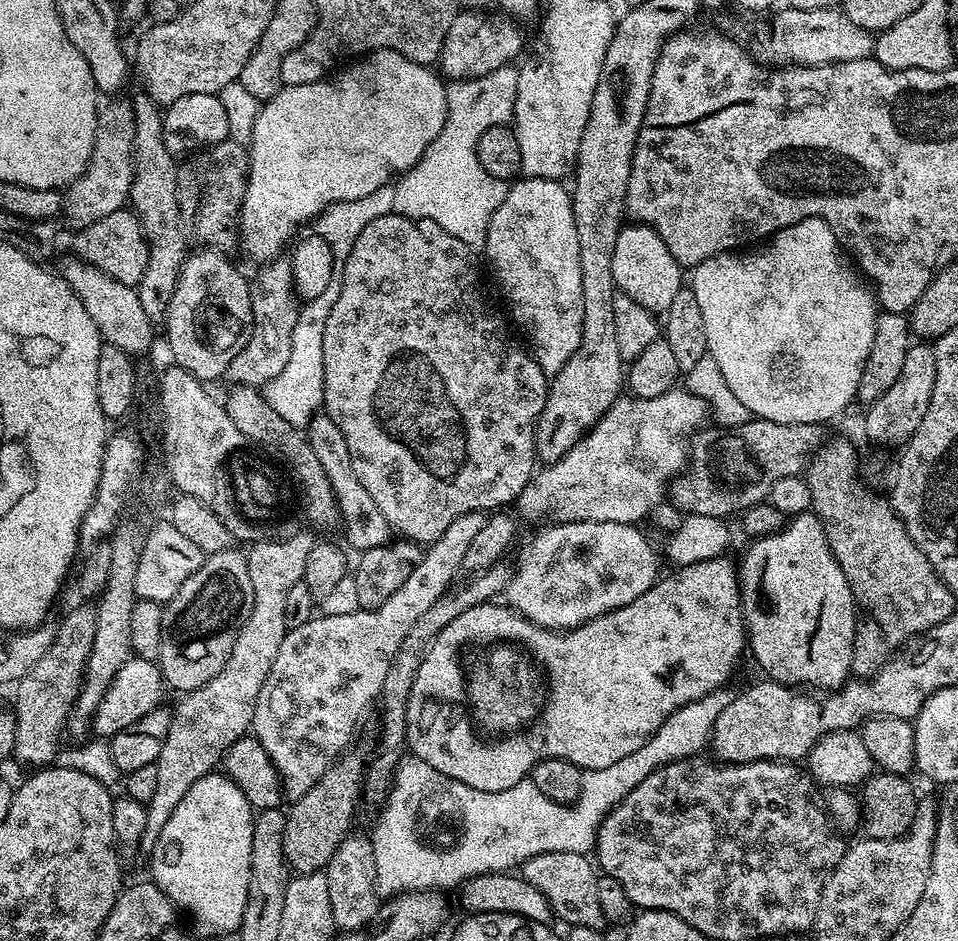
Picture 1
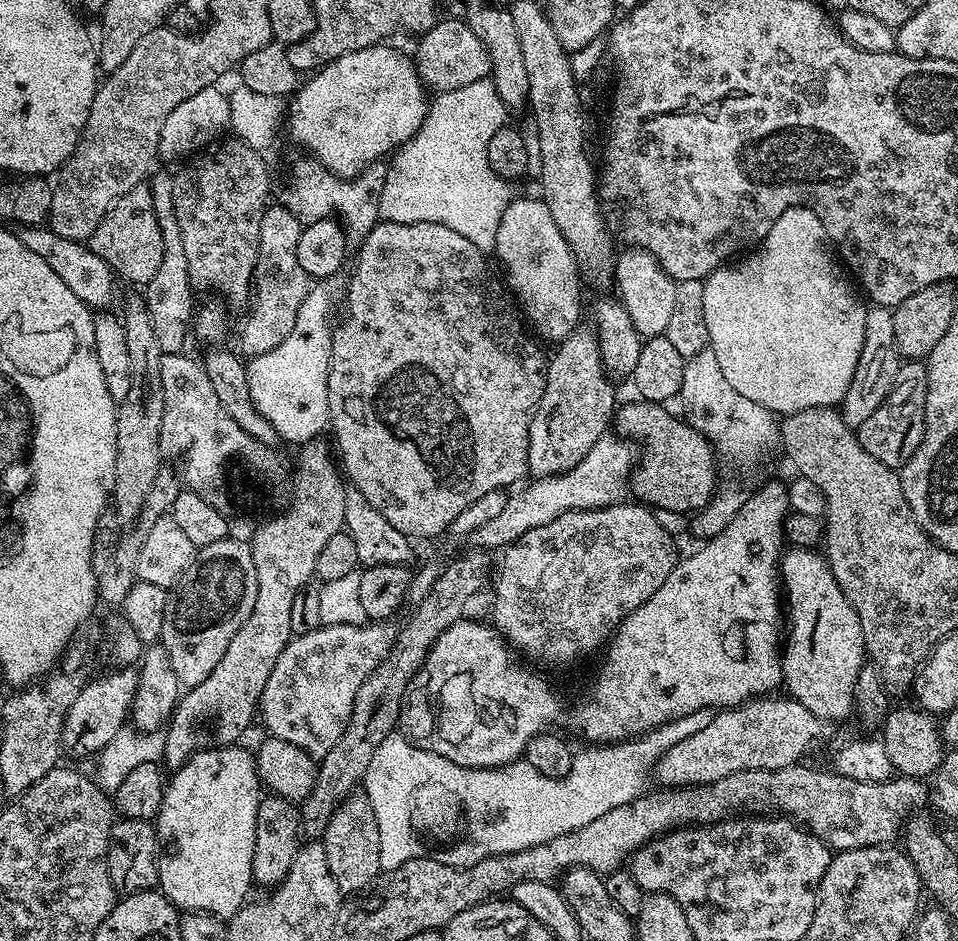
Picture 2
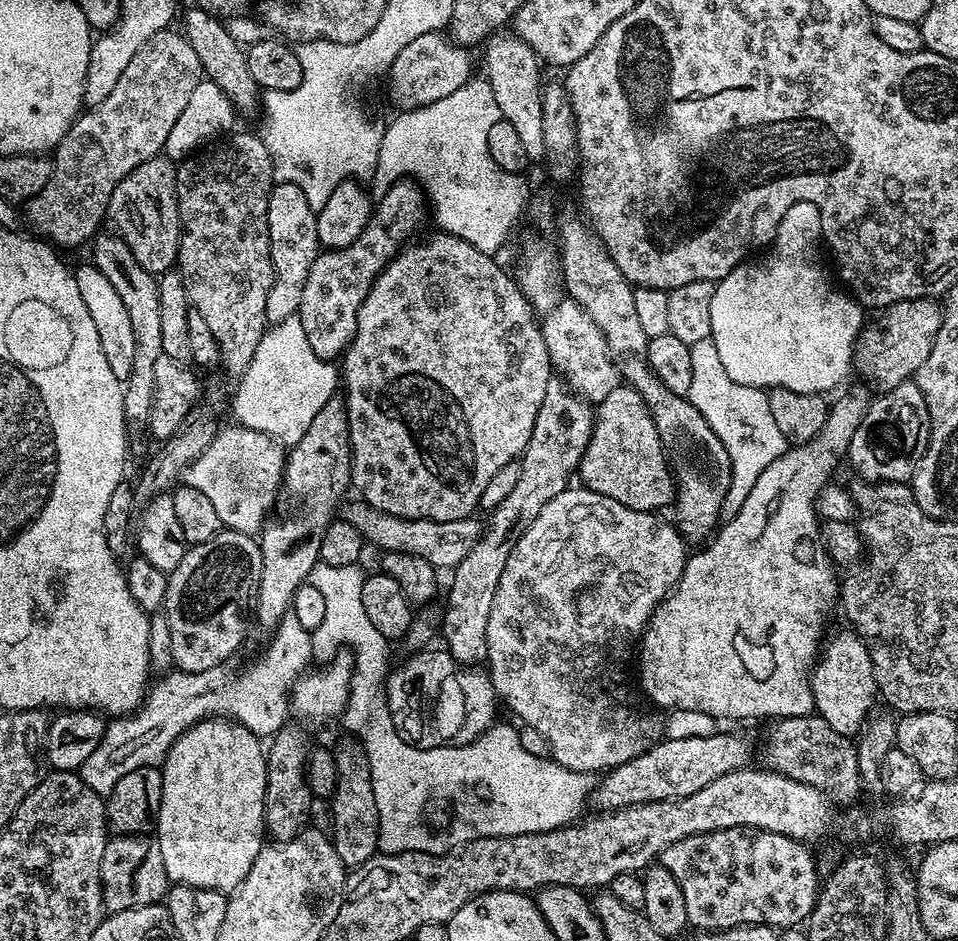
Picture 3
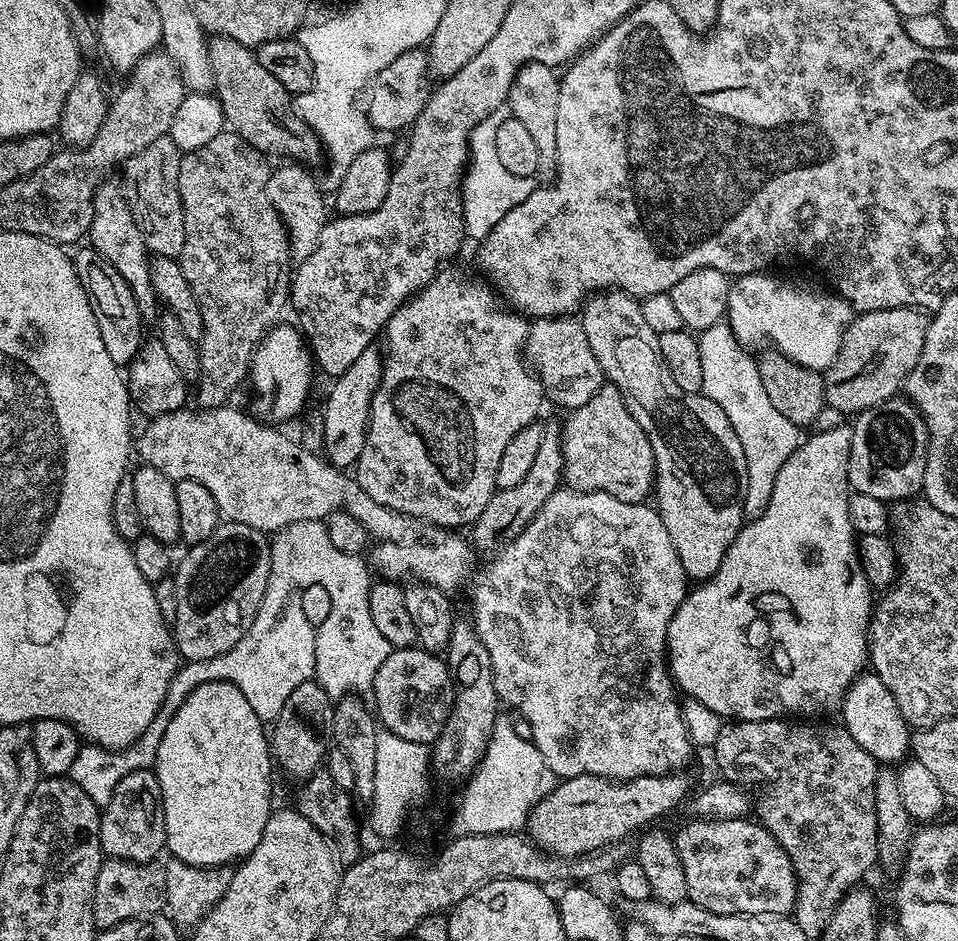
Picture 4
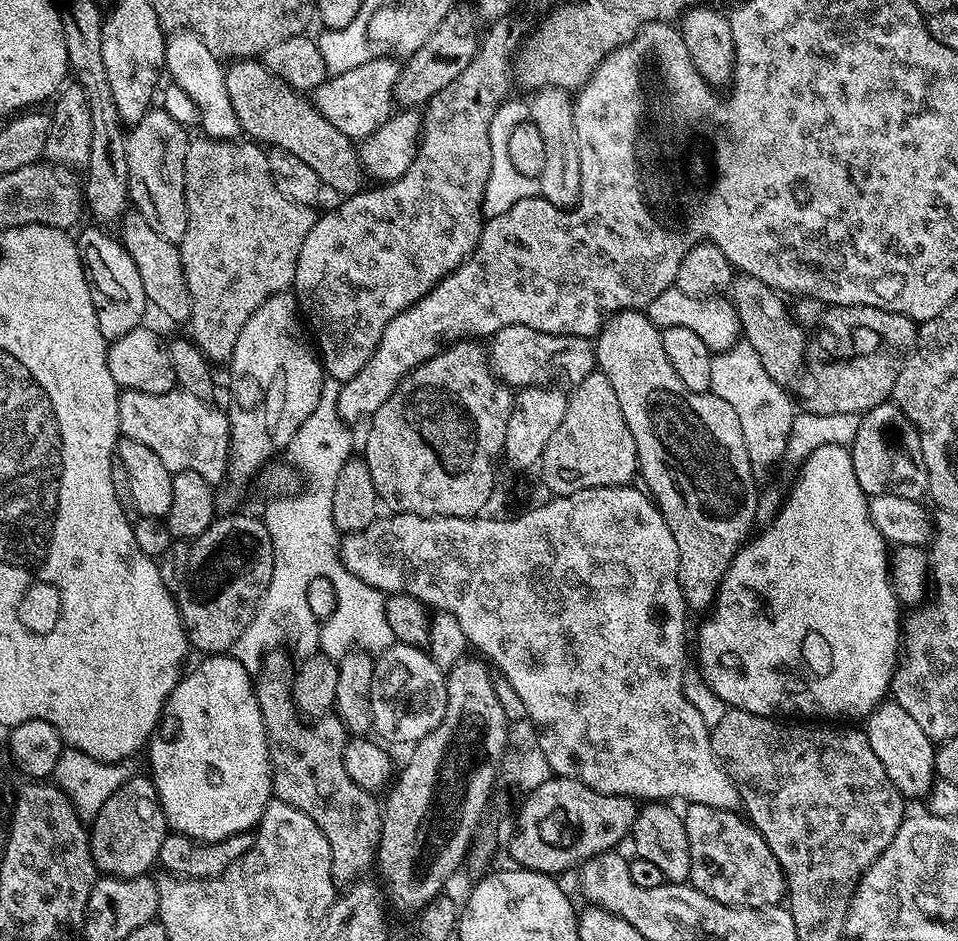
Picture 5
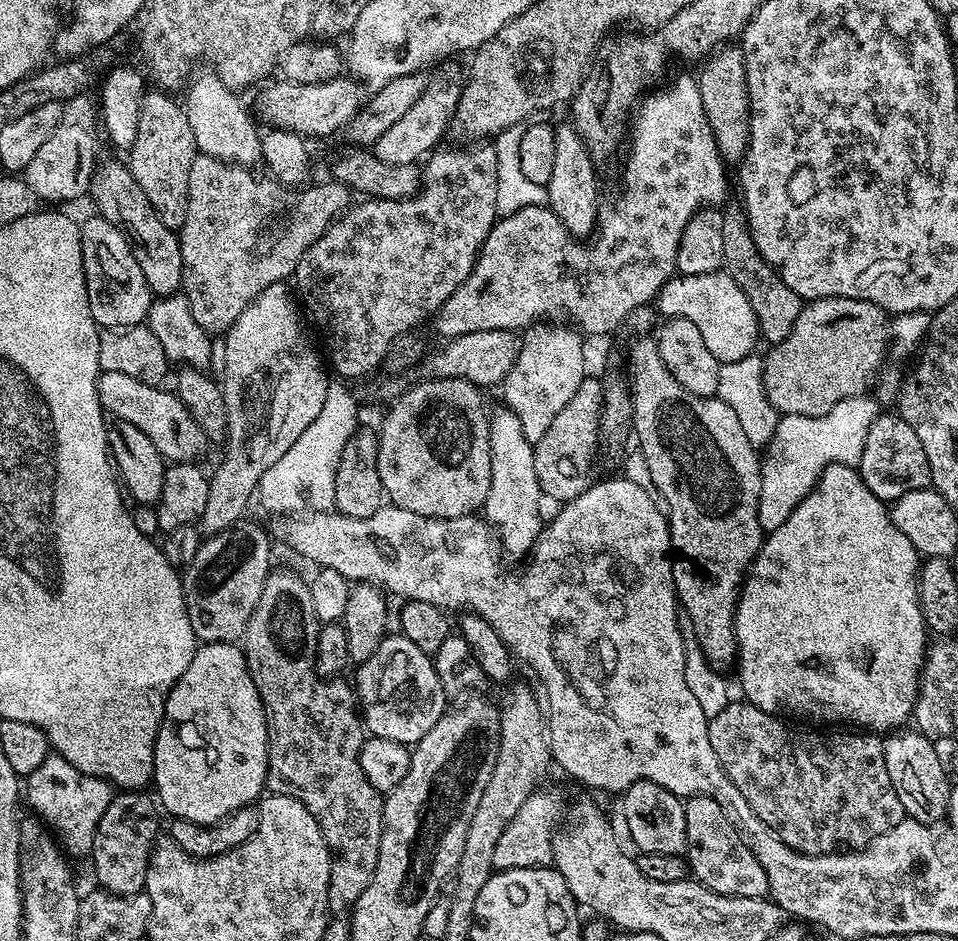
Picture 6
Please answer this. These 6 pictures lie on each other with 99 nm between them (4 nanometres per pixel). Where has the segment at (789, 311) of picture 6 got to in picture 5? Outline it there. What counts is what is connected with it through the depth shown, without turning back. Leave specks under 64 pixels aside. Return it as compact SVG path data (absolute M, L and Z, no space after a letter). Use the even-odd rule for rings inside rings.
M736 274L732 278L730 299L740 319L743 339L754 346L766 374L770 374L770 378L780 385L795 385L806 368L804 334L792 321L784 305L785 297L758 278Z

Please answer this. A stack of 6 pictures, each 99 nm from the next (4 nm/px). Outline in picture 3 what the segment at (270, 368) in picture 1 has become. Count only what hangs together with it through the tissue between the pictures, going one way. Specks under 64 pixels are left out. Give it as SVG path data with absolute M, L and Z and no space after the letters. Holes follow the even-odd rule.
M273 183L266 210L270 234L270 262L274 266L274 282L270 286L270 298L266 300L266 318L269 325L278 324L300 311L306 274L310 274L310 266L321 249L316 213L317 209L312 208L310 202L306 202L306 194L302 194L298 186Z

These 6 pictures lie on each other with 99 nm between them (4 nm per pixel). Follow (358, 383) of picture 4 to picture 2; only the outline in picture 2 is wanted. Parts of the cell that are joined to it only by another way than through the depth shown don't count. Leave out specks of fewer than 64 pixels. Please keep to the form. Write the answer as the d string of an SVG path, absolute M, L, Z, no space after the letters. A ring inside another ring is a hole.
M324 438L310 440L299 449L299 452L296 472L294 468L294 475L290 480L290 492L296 495L292 500L292 505L285 510L284 516L276 516L273 520L266 521L250 537L254 574L258 582L254 610L250 610L250 618L246 618L242 630L238 630L238 634L234 634L233 640L230 641L230 646L226 646L226 654L222 662L214 666L210 678L206 678L206 682L198 686L187 689L181 695L166 724L162 760L165 765L169 764L169 769L175 770L182 767L196 752L235 745L239 741L236 739L251 726L252 716L254 720L258 712L260 695L266 686L266 680L270 676L274 662L277 661L292 637L290 609L294 603L294 597L298 594L298 590L302 590L315 577L318 554L322 554L322 546L326 546L326 542L330 542L330 538L334 538L334 534L338 534L343 529L346 480L334 459L334 452L329 441L327 444Z

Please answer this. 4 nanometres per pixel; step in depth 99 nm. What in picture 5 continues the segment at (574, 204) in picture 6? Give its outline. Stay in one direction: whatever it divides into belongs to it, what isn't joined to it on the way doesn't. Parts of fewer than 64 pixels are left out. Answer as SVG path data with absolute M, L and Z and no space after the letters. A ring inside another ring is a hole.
M537 88L527 101L528 119L538 126L546 149L546 166L542 166L540 195L559 208L570 208L580 198L580 163L578 138L574 134L573 97L567 88Z

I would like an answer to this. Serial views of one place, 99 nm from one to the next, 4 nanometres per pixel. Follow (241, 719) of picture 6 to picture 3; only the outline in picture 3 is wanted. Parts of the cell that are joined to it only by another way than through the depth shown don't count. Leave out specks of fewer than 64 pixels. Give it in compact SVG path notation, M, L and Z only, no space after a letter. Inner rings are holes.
M209 716L197 720L194 726L190 726L176 739L162 765L160 774L162 778L162 794L160 795L160 809L156 812L156 823L154 825L154 839L156 839L158 846L162 850L162 862L166 866L166 874L172 884L185 884L186 886L230 894L240 885L242 878L246 878L246 874L250 874L250 866L254 866L254 858L258 858L260 849L266 843L264 795L266 794L267 769L268 758L261 737L256 736L238 721L229 719L226 716Z

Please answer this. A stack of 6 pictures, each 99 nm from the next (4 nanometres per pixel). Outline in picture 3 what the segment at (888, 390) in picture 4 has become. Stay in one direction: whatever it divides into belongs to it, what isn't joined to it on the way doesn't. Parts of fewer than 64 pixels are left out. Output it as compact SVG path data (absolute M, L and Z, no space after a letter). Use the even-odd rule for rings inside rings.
M932 298L898 302L883 309L884 328L865 327L856 340L855 371L869 376L871 387L876 390L887 390L913 379L922 362L926 362L926 354L930 354L941 315L941 305Z

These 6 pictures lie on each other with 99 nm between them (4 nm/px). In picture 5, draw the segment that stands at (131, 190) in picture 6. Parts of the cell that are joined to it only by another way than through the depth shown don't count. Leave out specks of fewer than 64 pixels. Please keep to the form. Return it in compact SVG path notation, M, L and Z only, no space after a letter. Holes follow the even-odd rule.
M135 210L124 213L124 219L118 225L118 239L130 254L130 258L134 258L134 266L138 266L138 274L142 278L142 290L146 294L149 305L153 309L157 308L168 320L187 321L191 317L192 307L190 306L190 290L186 286L186 274L182 270L179 243L162 238L162 234L158 234L158 230L154 230L154 226L150 226L150 222L146 222L146 218L142 218Z

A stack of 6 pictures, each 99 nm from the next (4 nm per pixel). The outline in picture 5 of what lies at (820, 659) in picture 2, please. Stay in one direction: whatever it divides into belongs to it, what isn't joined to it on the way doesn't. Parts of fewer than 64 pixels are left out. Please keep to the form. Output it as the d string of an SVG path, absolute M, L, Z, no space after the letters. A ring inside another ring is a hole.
M894 702L879 704L867 716L866 724L870 750L874 750L878 762L882 762L890 782L894 782L901 796L927 797L928 789L932 787L932 781L936 776L937 745L934 741L922 734L918 722L914 722L914 718L910 718L910 714L906 714L906 710L902 710L902 706Z

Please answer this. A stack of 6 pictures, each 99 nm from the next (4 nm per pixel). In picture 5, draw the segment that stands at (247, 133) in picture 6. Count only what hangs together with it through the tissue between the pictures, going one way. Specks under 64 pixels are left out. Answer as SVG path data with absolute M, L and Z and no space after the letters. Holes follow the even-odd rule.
M187 30L173 31L164 45L164 67L167 75L172 75L171 83L186 90L186 94L190 94L190 98L194 100L194 106L198 106L198 124L199 127L204 127L203 135L207 139L235 141L241 135L238 116L226 90L225 65L219 56L208 49L206 42L198 38L198 34Z

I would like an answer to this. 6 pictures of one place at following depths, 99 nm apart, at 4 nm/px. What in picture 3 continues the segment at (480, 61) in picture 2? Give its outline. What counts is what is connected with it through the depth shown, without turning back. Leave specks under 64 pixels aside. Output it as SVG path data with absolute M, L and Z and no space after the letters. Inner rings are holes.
M443 31L422 34L402 49L402 54L394 58L391 68L386 73L388 88L392 91L392 100L400 110L430 106L438 98L447 98L458 90L467 80L473 79L472 56L467 47L457 44L451 35Z

